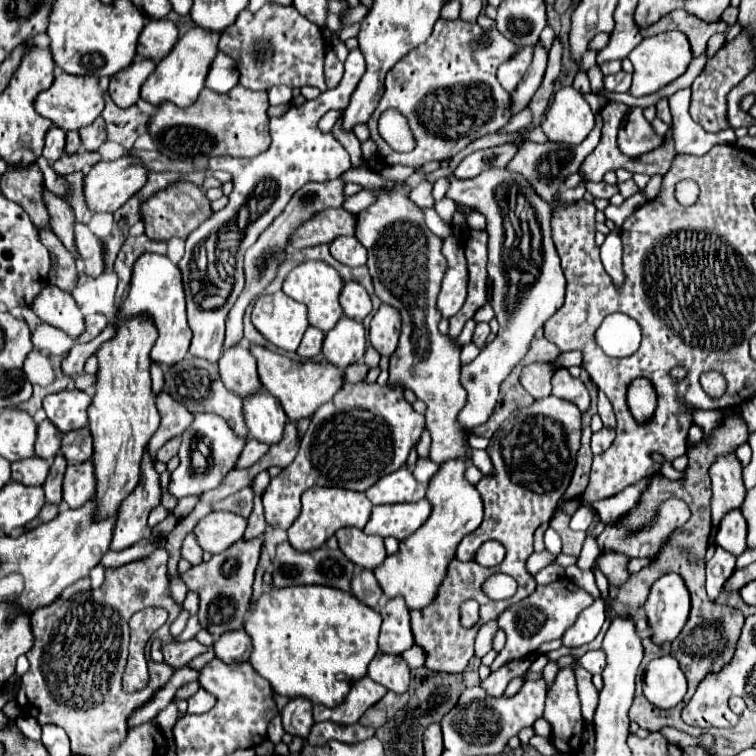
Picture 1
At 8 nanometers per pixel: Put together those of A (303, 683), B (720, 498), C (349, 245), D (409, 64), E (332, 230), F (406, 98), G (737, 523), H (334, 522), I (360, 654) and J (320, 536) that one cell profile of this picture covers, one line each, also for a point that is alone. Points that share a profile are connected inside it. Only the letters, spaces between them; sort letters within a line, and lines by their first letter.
A I
B
C
D F
E
G
H J

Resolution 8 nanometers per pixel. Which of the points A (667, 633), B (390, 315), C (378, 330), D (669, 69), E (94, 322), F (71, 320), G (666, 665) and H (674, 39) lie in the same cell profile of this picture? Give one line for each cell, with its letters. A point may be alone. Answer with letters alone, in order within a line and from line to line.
A
B C
D H
E
F
G

